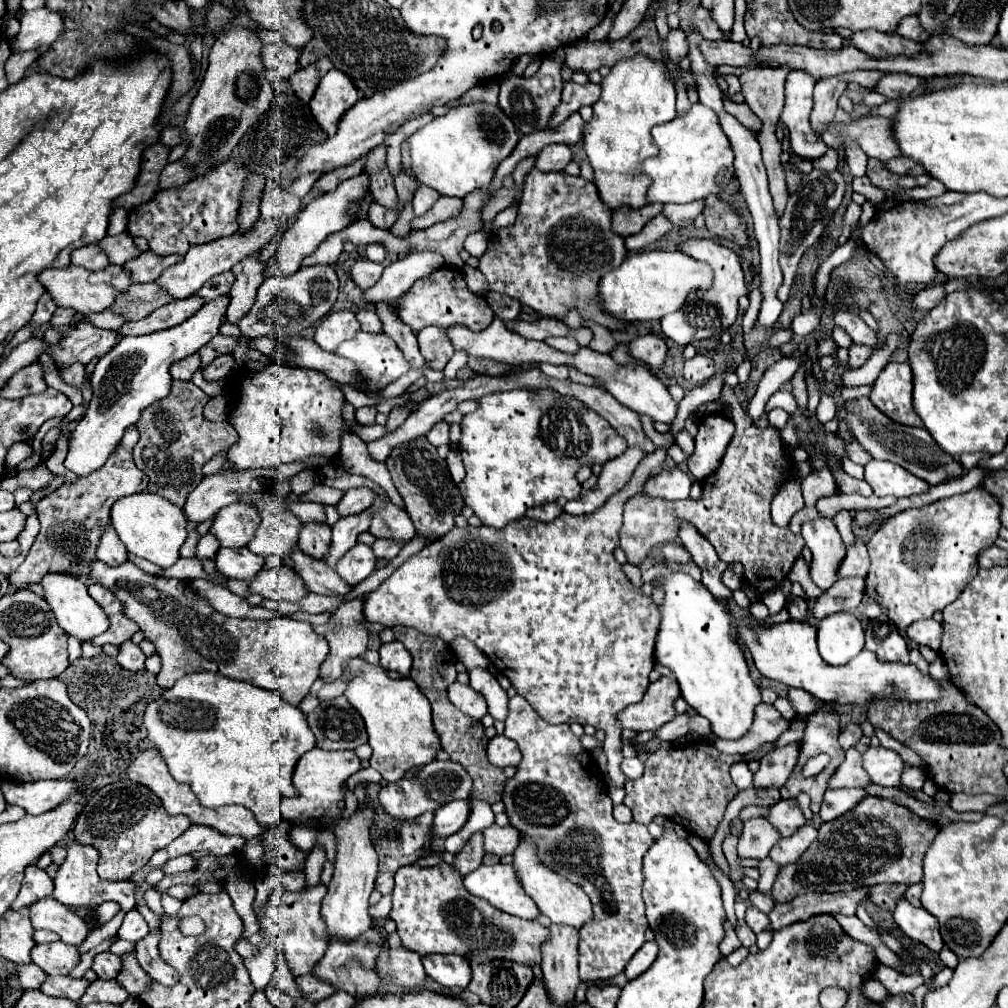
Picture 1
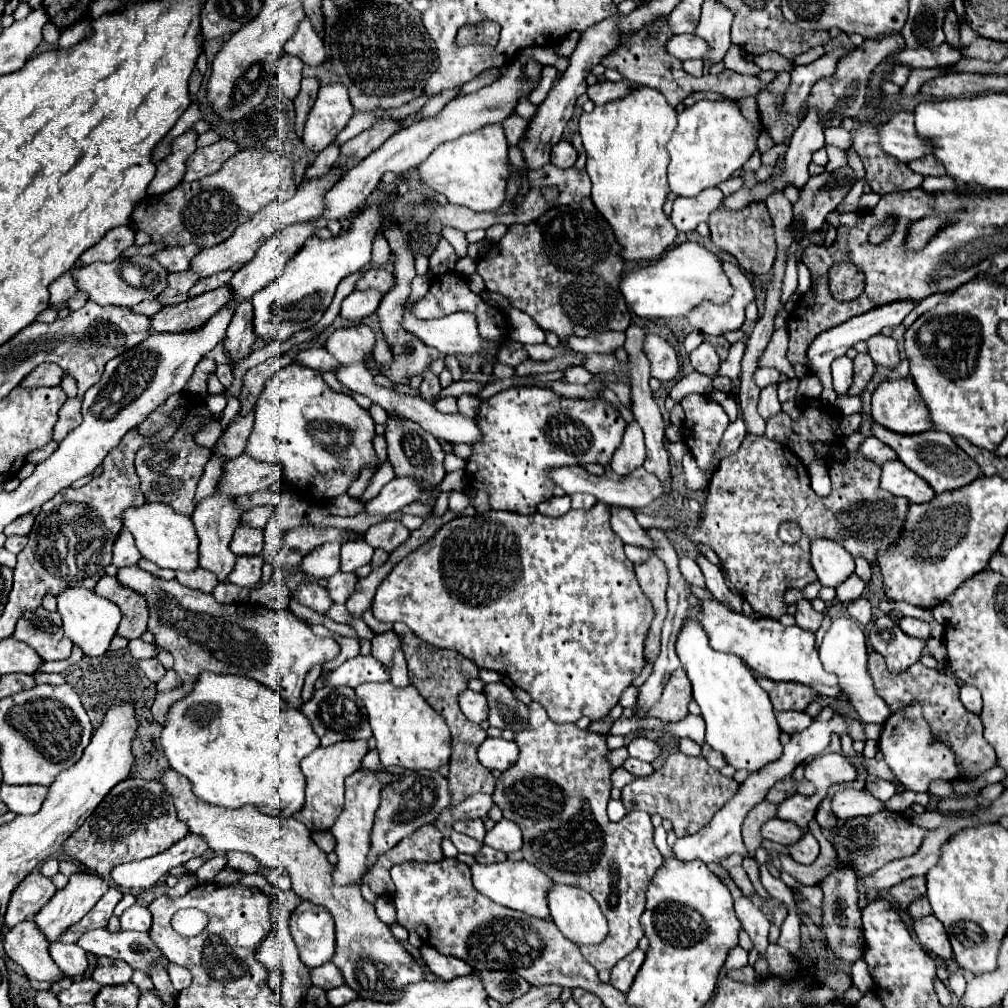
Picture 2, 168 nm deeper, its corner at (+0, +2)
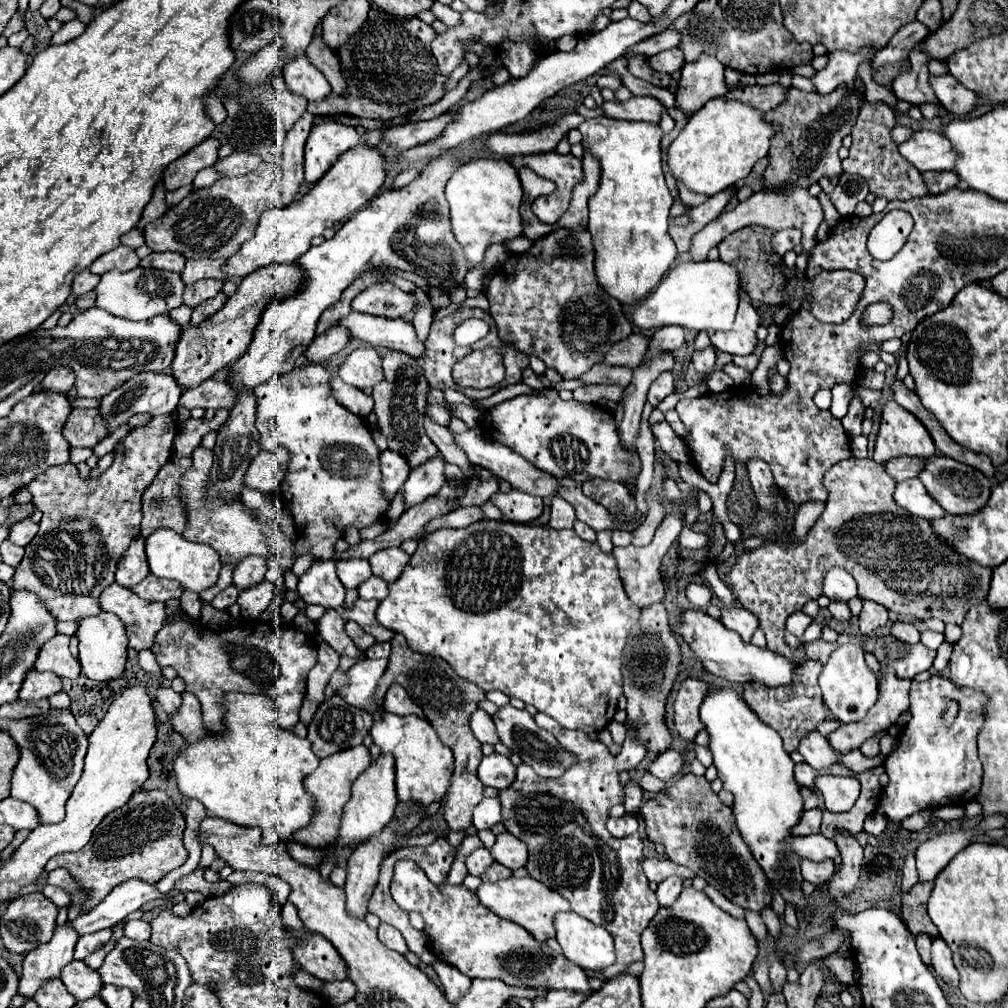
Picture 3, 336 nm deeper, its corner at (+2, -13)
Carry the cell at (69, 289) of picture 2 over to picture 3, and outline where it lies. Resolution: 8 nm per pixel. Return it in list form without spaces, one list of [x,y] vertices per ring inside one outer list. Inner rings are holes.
[[[83,270],[83,272],[79,272],[79,274],[75,276],[73,286],[71,286],[71,294],[73,294],[73,296],[81,296],[81,294],[89,292],[91,288],[95,288],[97,282],[99,282],[99,276],[91,274],[89,270]]]

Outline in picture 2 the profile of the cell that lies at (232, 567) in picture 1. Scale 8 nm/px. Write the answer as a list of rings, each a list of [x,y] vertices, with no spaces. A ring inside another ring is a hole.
[[[237,557],[235,569],[229,575],[229,581],[239,587],[257,587],[261,581],[261,557]]]

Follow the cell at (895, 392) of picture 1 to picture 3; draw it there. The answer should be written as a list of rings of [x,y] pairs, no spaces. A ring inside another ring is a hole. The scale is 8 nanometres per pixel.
[[[889,400],[881,410],[881,426],[875,440],[873,460],[883,464],[899,456],[929,458],[935,454],[935,444],[925,426],[911,416],[903,406]]]

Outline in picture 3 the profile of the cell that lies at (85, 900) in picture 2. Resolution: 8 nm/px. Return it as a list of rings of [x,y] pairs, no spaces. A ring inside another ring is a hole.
[[[71,922],[57,924],[55,936],[43,948],[33,948],[23,958],[23,976],[19,980],[19,994],[33,998],[41,982],[47,978],[59,978],[65,964],[73,960],[73,950],[79,934],[71,928]]]

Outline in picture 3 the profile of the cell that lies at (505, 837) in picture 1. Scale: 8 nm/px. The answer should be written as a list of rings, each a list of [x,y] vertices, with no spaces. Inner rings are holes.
[[[503,832],[497,836],[497,842],[493,844],[493,848],[489,848],[491,856],[495,862],[515,870],[525,866],[527,862],[527,846],[523,846],[523,842],[515,836],[511,836],[509,832]]]

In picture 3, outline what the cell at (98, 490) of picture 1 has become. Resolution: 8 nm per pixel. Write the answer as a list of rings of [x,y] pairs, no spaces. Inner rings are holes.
[[[171,414],[153,416],[145,428],[131,430],[125,438],[121,438],[113,450],[115,460],[109,470],[97,480],[91,478],[87,482],[79,480],[77,466],[65,463],[53,466],[37,476],[26,488],[35,498],[35,506],[43,512],[39,522],[39,532],[25,546],[25,556],[21,564],[15,568],[11,588],[25,588],[39,596],[39,602],[55,616],[57,620],[79,620],[83,616],[95,616],[101,612],[99,594],[115,582],[115,568],[123,552],[129,548],[133,538],[139,536],[141,522],[141,494],[151,484],[159,468],[171,458],[173,438],[178,432],[177,422]]]

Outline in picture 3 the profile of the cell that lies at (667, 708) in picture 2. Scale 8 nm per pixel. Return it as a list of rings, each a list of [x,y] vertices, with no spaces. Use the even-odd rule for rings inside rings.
[[[687,678],[687,680],[683,680],[681,690],[677,692],[677,698],[673,702],[675,730],[687,742],[693,742],[697,732],[703,728],[703,722],[699,720],[699,706],[701,706],[705,692],[707,692],[705,682]]]

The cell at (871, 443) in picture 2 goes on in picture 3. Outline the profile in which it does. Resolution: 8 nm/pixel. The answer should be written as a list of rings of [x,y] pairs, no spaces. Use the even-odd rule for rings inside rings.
[[[895,458],[887,464],[883,464],[883,468],[887,474],[891,474],[891,478],[901,482],[901,480],[917,476],[917,472],[921,472],[923,464],[925,464],[925,460],[921,460],[921,458]]]

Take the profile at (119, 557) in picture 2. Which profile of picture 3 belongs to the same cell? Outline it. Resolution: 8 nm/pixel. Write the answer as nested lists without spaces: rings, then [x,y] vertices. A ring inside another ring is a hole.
[[[139,536],[131,542],[125,556],[119,560],[115,578],[121,586],[129,588],[129,586],[139,584],[147,574],[149,574],[149,566],[147,566],[147,558],[145,558],[145,544],[143,544],[143,538]],[[141,556],[143,556],[143,566],[141,566]]]

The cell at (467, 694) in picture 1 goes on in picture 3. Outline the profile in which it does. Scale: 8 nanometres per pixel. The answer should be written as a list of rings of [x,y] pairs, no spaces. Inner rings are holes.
[[[483,710],[473,712],[471,730],[483,744],[497,744],[499,742],[499,736],[495,732],[495,724],[493,724],[491,716],[487,712],[483,712]]]

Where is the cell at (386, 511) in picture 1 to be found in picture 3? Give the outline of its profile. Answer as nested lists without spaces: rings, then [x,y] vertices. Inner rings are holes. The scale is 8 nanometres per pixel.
[[[387,548],[387,550],[379,550],[369,558],[369,564],[373,568],[375,576],[381,576],[383,580],[387,580],[389,584],[395,582],[401,574],[401,570],[409,564],[409,554],[401,548]]]

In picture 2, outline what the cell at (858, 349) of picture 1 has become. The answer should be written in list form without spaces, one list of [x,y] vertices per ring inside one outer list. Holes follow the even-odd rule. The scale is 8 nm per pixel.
[[[859,353],[855,359],[855,379],[853,379],[853,385],[849,389],[849,395],[861,395],[863,389],[867,387],[867,383],[871,381],[871,377],[875,375],[875,369],[877,365],[873,363],[873,359],[867,355],[867,353]]]

